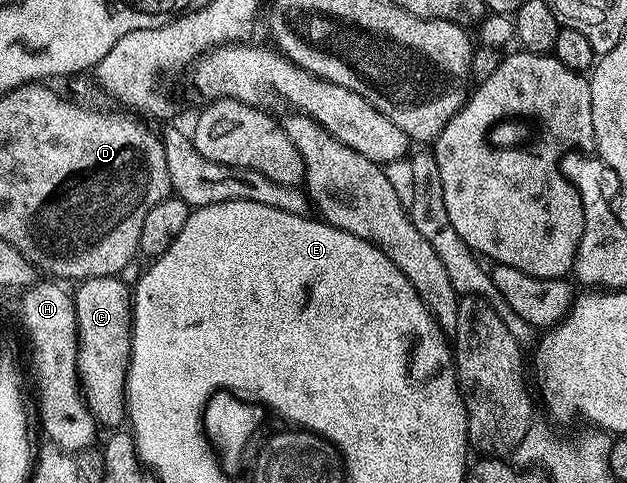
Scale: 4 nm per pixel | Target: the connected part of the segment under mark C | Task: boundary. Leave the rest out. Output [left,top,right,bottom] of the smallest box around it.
[73,276,133,431]

